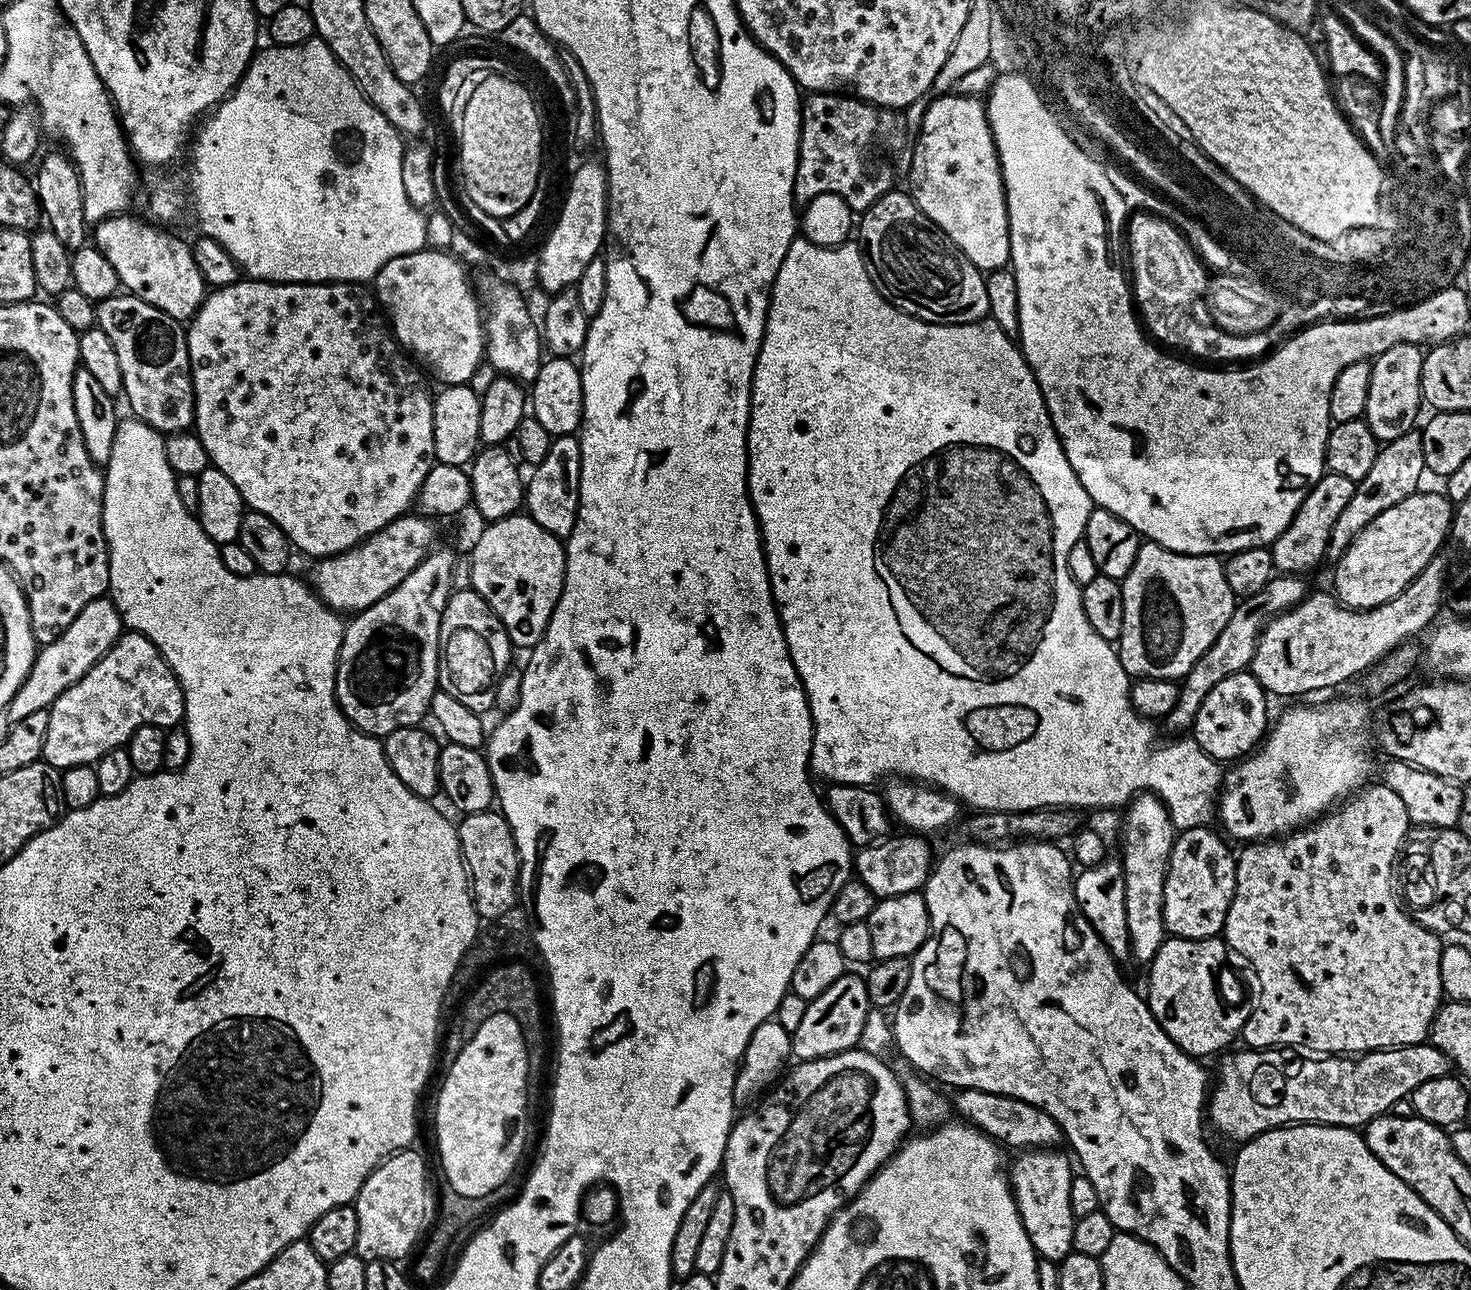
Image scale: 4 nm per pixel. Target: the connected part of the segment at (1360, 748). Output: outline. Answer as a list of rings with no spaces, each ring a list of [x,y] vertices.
[[[1328,700],[1325,702],[1325,704],[1304,704],[1304,703],[1308,703],[1308,702],[1297,703],[1297,704],[1300,704],[1297,706],[1297,708],[1286,709],[1285,712],[1282,713],[1281,716],[1277,718],[1277,720],[1275,717],[1274,723],[1271,725],[1271,727],[1269,727],[1267,729],[1266,735],[1265,735],[1262,743],[1259,745],[1258,750],[1253,751],[1251,754],[1243,757],[1243,759],[1241,759],[1239,761],[1239,763],[1237,763],[1235,766],[1229,767],[1229,768],[1232,768],[1229,770],[1229,772],[1227,769],[1227,771],[1225,771],[1223,773],[1222,787],[1219,789],[1219,792],[1218,792],[1218,816],[1219,816],[1219,812],[1220,812],[1221,826],[1224,827],[1225,830],[1228,831],[1229,834],[1232,835],[1234,839],[1244,840],[1244,841],[1240,841],[1240,842],[1259,842],[1261,840],[1271,840],[1273,838],[1283,837],[1285,834],[1287,834],[1297,828],[1303,828],[1305,824],[1325,815],[1325,813],[1327,813],[1329,811],[1329,809],[1331,809],[1333,806],[1339,805],[1341,803],[1341,801],[1343,801],[1345,798],[1353,795],[1353,793],[1355,793],[1357,790],[1365,787],[1365,785],[1367,785],[1369,783],[1370,777],[1368,777],[1368,775],[1370,775],[1372,772],[1372,756],[1370,753],[1368,753],[1368,744],[1370,746],[1369,733],[1367,731],[1366,731],[1366,733],[1364,733],[1364,727],[1366,727],[1366,729],[1367,729],[1370,724],[1370,716],[1368,718],[1367,706],[1364,705],[1363,702],[1360,700]]]

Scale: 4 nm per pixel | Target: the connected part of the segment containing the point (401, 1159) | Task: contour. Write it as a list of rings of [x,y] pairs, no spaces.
[[[409,1146],[386,1156],[358,1190],[354,1201],[358,1214],[355,1255],[361,1256],[366,1262],[400,1262],[403,1261],[403,1256],[411,1257],[436,1219],[438,1192],[435,1187],[432,1189],[432,1184],[428,1181],[428,1164],[424,1161],[423,1154],[414,1149],[415,1147]]]

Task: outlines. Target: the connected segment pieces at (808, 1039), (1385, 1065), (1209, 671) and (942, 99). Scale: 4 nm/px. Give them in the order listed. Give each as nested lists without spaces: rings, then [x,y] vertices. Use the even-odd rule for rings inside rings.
[[[846,974],[825,990],[818,994],[818,998],[808,1001],[806,1015],[803,1016],[798,1030],[792,1034],[792,1056],[797,1061],[817,1060],[833,1056],[839,1052],[851,1052],[859,1045],[862,1038],[862,1028],[866,1024],[870,1005],[866,994],[864,976]]]
[[[1430,1042],[1411,1044],[1401,1048],[1381,1048],[1378,1052],[1352,1054],[1300,1054],[1283,1056],[1275,1048],[1243,1050],[1233,1056],[1225,1055],[1220,1069],[1214,1072],[1214,1083],[1206,1101],[1206,1120],[1224,1136],[1235,1142],[1252,1140],[1272,1128],[1283,1128],[1289,1124],[1333,1124],[1339,1128],[1359,1129],[1374,1118],[1391,1113],[1394,1102],[1411,1097],[1422,1082],[1449,1075],[1450,1061],[1442,1050]]]
[[[1276,574],[1273,575],[1271,582],[1262,586],[1258,594],[1245,596],[1237,603],[1234,614],[1230,614],[1230,622],[1222,626],[1222,634],[1214,638],[1206,654],[1202,654],[1202,658],[1198,658],[1198,662],[1194,662],[1192,669],[1179,681],[1180,693],[1177,702],[1166,717],[1166,723],[1172,734],[1184,734],[1191,729],[1206,694],[1210,694],[1210,690],[1214,690],[1214,686],[1218,686],[1222,678],[1230,678],[1230,674],[1238,674],[1251,665],[1256,644],[1260,641],[1260,633],[1264,631],[1264,627],[1275,616],[1292,608],[1308,595],[1310,588],[1309,585],[1304,585],[1304,582],[1306,582],[1304,576]]]
[[[937,95],[935,97],[936,101],[933,104],[929,103],[925,107],[924,116],[918,125],[920,137],[916,140],[916,153],[912,156],[912,188],[910,187],[910,195],[922,210],[922,214],[926,214],[926,218],[930,218],[930,222],[934,222],[941,228],[950,238],[950,242],[954,242],[954,246],[958,246],[958,250],[962,254],[966,254],[966,258],[970,258],[970,262],[974,262],[976,268],[987,274],[994,271],[995,268],[1005,267],[1010,261],[1010,234],[1008,233],[1008,207],[1006,206],[1006,198],[1004,197],[1004,179],[1000,173],[1000,159],[996,153],[996,143],[988,125],[985,101],[983,99],[975,100],[972,96],[956,95]]]

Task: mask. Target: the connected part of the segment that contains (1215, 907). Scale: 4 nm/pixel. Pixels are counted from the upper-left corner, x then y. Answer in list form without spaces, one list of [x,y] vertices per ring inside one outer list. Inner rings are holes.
[[[1208,826],[1185,828],[1177,831],[1172,841],[1172,853],[1168,855],[1168,869],[1164,879],[1164,901],[1162,902],[1164,926],[1172,936],[1201,940],[1211,936],[1220,936],[1223,933],[1228,907],[1236,889],[1236,856],[1210,829],[1211,827]]]

